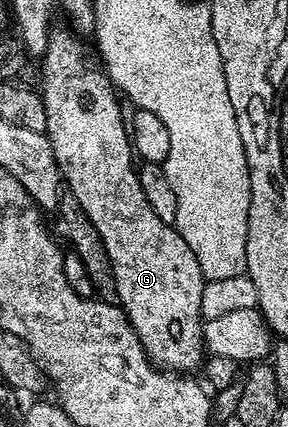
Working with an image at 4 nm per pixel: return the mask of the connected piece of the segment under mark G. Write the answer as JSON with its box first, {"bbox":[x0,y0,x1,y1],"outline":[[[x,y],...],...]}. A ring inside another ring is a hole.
{"bbox":[40,31,204,374],"outline":[[[51,31],[46,51],[40,60],[43,64],[40,91],[44,110],[48,114],[45,134],[50,139],[58,171],[69,195],[74,196],[84,214],[92,218],[92,226],[96,226],[104,242],[104,250],[108,250],[108,258],[116,274],[118,304],[136,330],[148,359],[155,366],[175,374],[193,373],[190,371],[194,367],[197,369],[204,360],[204,321],[200,315],[204,277],[200,262],[196,262],[196,254],[192,254],[192,249],[188,247],[188,242],[184,242],[178,229],[168,222],[160,222],[152,206],[148,206],[140,186],[132,136],[127,121],[122,121],[116,89],[101,67],[93,68],[90,65],[85,46],[73,36],[73,31],[70,32]]]}

